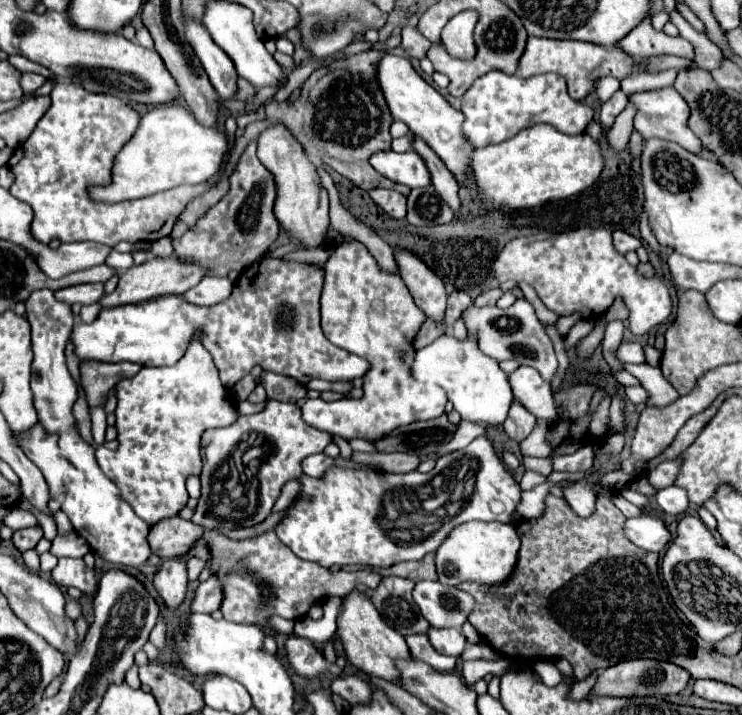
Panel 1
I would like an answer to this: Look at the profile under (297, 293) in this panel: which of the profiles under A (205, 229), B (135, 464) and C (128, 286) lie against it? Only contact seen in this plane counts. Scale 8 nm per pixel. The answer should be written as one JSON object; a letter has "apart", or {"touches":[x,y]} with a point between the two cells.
{"A":{"touches":[253,262]},"B":{"touches":[183,355]},"C":{"touches":[140,302]}}

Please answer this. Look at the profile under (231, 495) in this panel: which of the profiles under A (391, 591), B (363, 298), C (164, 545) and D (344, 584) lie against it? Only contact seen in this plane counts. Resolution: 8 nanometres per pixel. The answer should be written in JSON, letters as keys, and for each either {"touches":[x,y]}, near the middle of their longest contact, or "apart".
{"A":"apart","B":{"touches":[312,426]},"C":{"touches":[197,524]},"D":{"touches":[216,528]}}

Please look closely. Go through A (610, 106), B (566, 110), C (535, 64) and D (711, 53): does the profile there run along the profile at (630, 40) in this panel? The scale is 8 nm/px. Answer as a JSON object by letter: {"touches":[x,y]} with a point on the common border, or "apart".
{"A":"apart","B":"apart","C":{"touches":[627,53]},"D":{"touches":[691,44]}}

